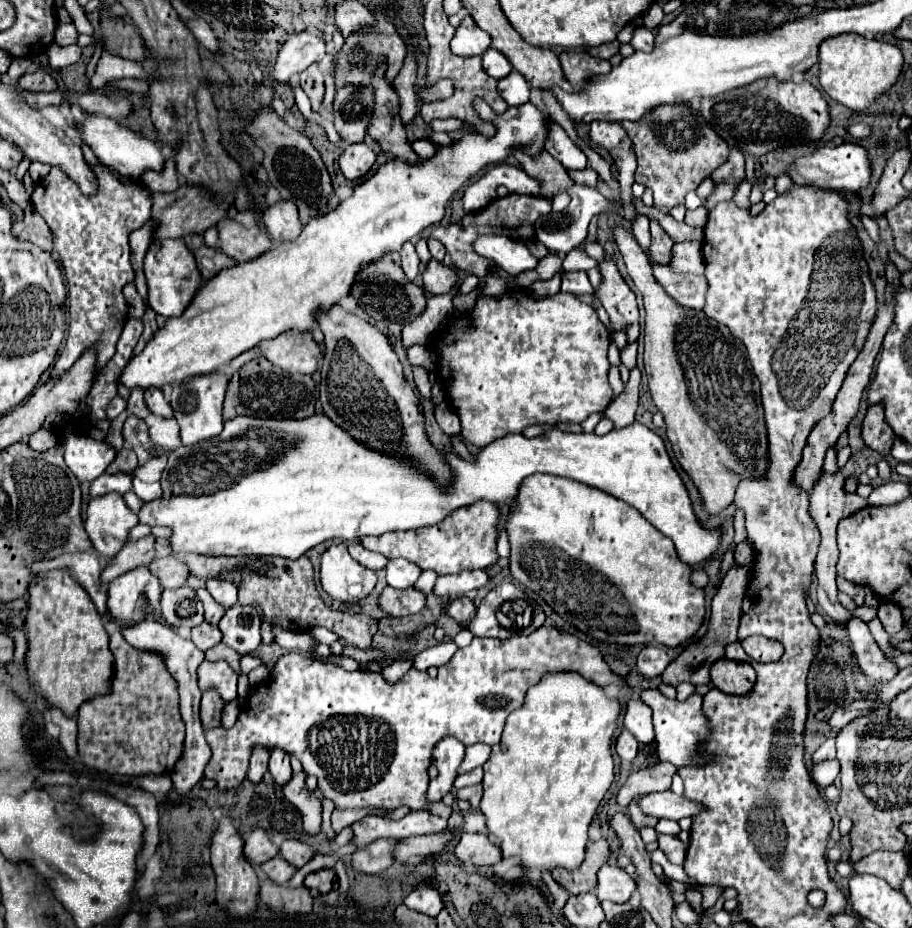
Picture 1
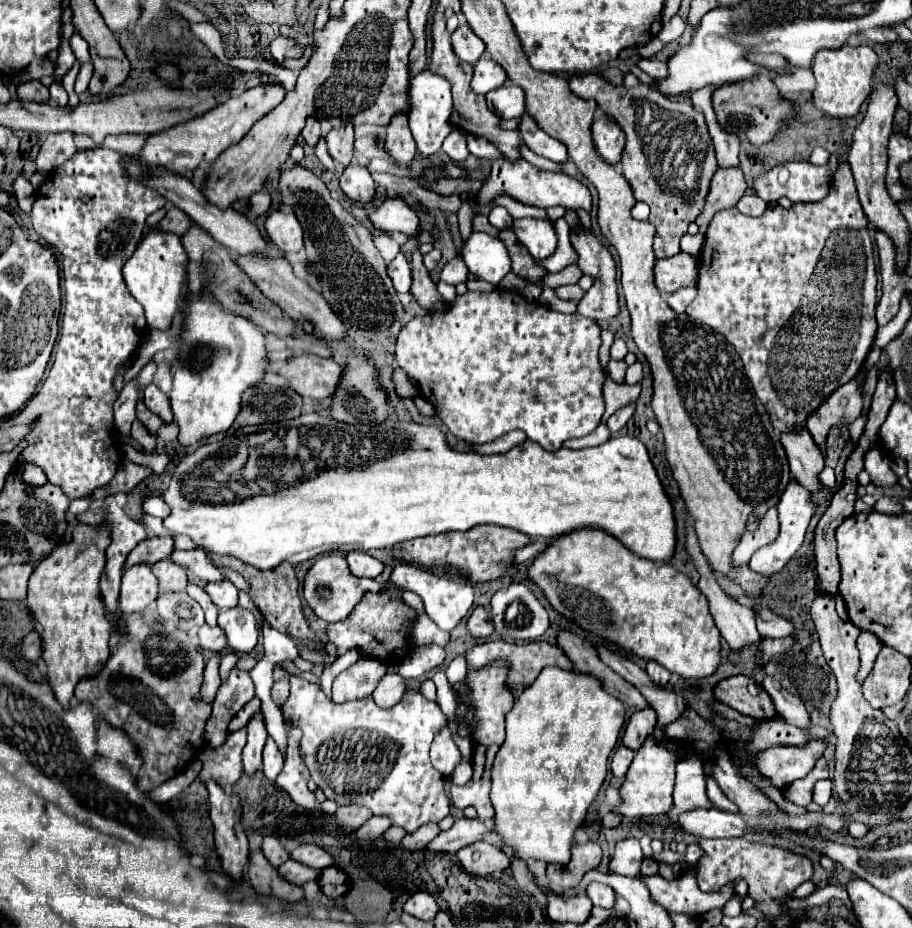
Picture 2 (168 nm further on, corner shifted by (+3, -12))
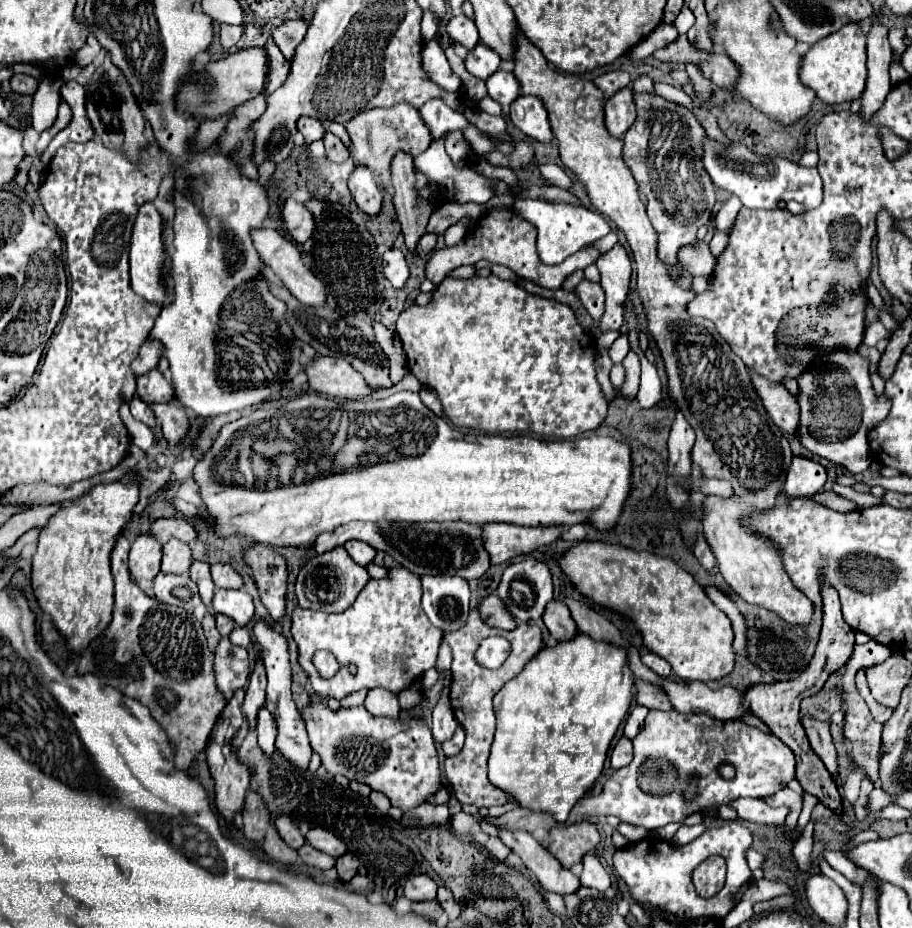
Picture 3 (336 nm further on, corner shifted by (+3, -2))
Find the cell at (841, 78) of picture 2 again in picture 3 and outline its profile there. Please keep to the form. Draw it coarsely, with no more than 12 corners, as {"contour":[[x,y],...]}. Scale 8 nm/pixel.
{"contour":[[848,23],[802,57],[800,81],[830,105],[866,87],[866,35]]}

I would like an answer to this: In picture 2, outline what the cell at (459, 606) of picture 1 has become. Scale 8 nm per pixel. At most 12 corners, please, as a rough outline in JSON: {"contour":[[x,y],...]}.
{"contour":[[476,607],[468,617],[472,637],[488,637],[492,619],[488,609]]}

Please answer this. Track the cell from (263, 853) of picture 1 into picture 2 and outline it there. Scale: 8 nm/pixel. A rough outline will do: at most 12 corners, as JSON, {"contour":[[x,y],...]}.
{"contour":[[272,835],[264,837],[262,853],[280,867],[290,859],[288,851]]}

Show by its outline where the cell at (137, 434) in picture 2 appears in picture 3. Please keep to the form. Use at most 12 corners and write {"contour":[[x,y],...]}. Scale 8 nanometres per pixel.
{"contour":[[138,395],[130,401],[134,419],[156,425],[152,405],[144,403]]}

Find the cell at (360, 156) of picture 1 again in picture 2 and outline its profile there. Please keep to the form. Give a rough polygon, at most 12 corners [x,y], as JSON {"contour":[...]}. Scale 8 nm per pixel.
{"contour":[[352,163],[340,177],[340,189],[356,203],[374,197],[366,167]]}

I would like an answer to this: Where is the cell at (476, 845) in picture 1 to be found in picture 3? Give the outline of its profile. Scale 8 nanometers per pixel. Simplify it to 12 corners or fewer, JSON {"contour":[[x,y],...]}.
{"contour":[[476,833],[474,841],[486,847],[496,859],[504,861],[510,849],[486,833]]}

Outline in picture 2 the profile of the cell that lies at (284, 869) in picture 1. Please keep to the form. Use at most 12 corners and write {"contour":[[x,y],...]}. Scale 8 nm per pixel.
{"contour":[[288,859],[278,869],[280,877],[304,885],[320,871]]}

